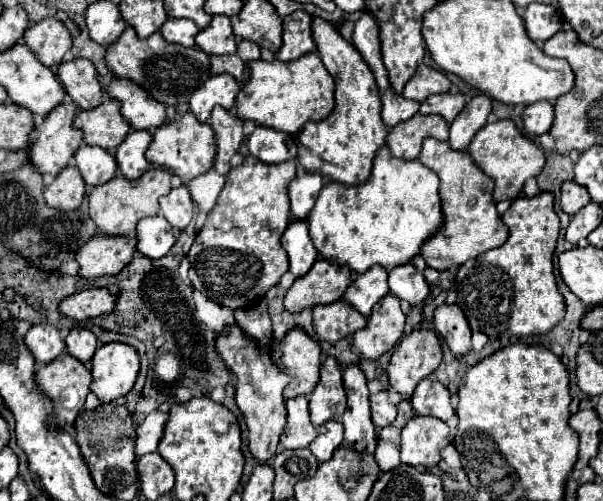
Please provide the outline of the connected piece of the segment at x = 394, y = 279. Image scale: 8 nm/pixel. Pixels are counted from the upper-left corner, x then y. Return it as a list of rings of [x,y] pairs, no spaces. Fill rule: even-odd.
[[[412,264],[392,268],[388,274],[388,286],[394,296],[406,300],[410,306],[422,304],[430,296],[430,286],[422,272],[418,272]]]

